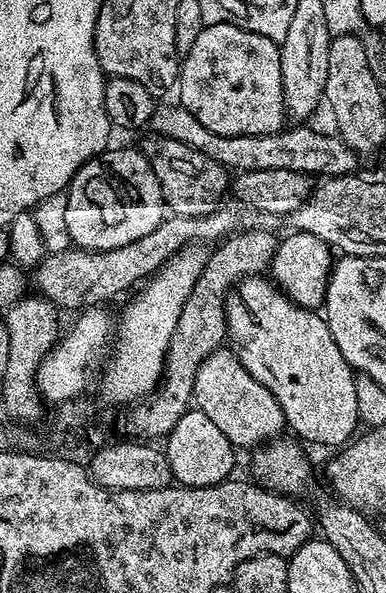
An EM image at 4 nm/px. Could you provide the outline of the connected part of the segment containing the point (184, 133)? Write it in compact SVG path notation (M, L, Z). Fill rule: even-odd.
M181 105L175 107L156 106L149 124L152 132L164 139L181 141L181 145L189 145L205 157L213 157L228 172L260 171L261 169L293 169L312 177L330 177L332 175L349 175L358 170L359 157L349 145L345 145L338 134L326 135L323 131L314 131L311 125L291 125L272 135L238 135L225 137L221 133L213 133L213 129L205 129L189 109Z

